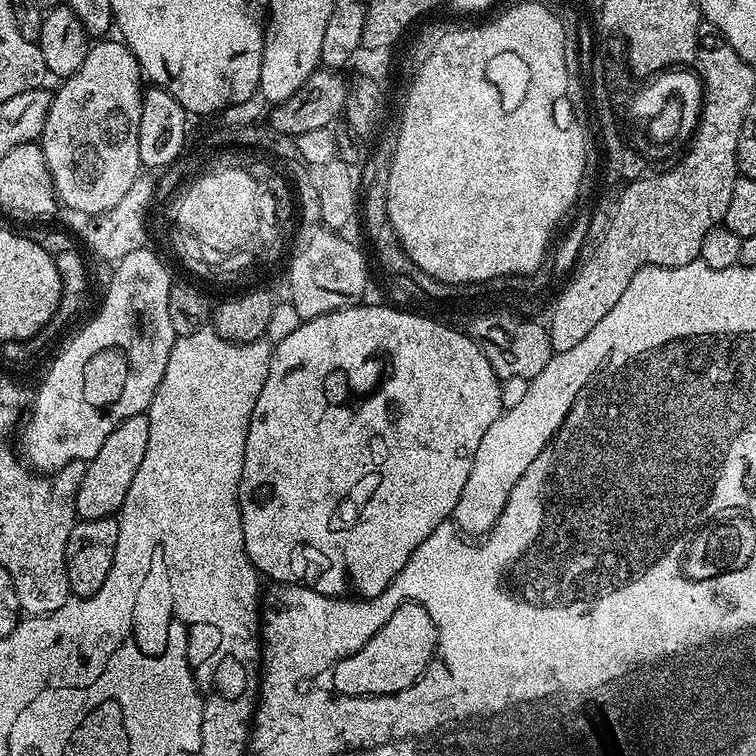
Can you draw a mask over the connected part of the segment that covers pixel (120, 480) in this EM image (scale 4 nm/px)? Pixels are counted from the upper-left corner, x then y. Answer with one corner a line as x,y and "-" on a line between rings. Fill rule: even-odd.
147,415
126,418
114,430
110,430
110,438
102,442
98,454
84,466
84,477
78,486
76,495
76,515
82,520
116,516
124,505
126,490
130,490
130,482
134,482
134,474
138,474
138,466
146,454
146,442
150,438
150,422

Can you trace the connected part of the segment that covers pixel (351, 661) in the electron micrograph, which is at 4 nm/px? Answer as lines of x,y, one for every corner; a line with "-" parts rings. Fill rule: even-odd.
415,600
404,601
395,608
385,626
363,644
362,650
340,660
340,668
330,683
335,691
344,696
389,696
398,690
406,690
420,680
418,670
423,669
432,660
438,640
439,632
436,623
430,618
429,611

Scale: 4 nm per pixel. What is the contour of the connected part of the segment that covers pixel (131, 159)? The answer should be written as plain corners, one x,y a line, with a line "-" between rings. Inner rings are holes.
100,38
89,47
82,66
63,81
60,89
52,92
50,110
46,114
44,129
38,141
44,165
52,175
57,201
63,207
76,210
93,218
111,210
126,195
127,183
116,184
116,176
132,178
141,171
138,158
138,118
142,118
142,98
145,89
140,88
142,69
140,63
124,41
119,38

